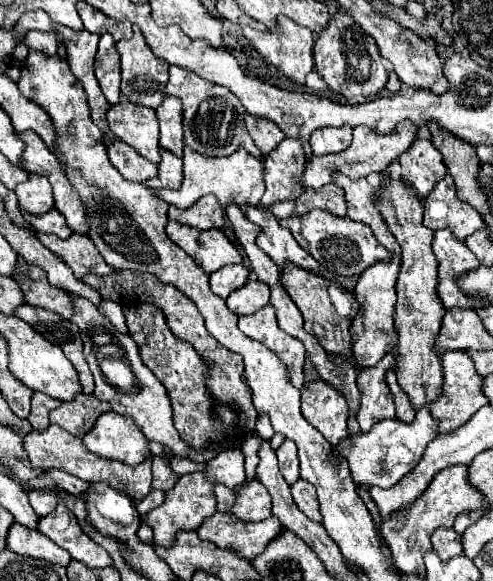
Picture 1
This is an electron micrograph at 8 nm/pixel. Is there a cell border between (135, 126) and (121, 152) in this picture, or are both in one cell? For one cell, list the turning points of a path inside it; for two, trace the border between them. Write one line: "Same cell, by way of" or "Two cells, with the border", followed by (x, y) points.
Two cells, with the border (116, 139), (124, 141), (127, 145), (133, 147), (139, 155), (158, 165)

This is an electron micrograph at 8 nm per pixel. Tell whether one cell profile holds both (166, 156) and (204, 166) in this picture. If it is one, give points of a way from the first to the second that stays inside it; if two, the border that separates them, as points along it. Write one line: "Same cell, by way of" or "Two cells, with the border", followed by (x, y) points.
Two cells, with the border (154, 190), (177, 190), (178, 188), (181, 188), (184, 179), (182, 158)

